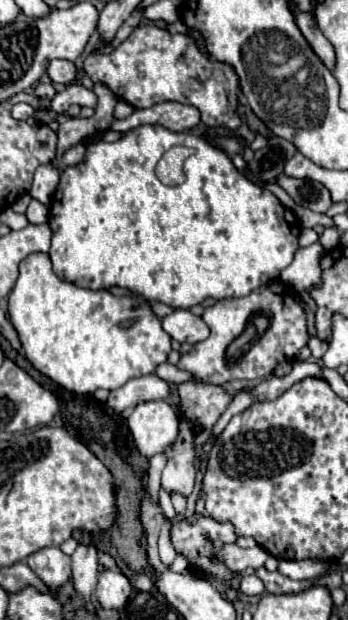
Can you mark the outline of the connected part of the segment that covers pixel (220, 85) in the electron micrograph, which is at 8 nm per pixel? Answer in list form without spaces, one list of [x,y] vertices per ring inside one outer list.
[[[137,26],[113,54],[89,54],[83,68],[93,82],[103,82],[119,100],[133,108],[149,108],[157,102],[171,100],[195,106],[207,128],[221,126],[225,130],[237,130],[241,126],[241,118],[237,116],[237,76],[229,74],[229,68],[225,66],[213,66],[207,62],[205,54],[199,52],[197,42],[187,34],[173,34],[157,26]]]

